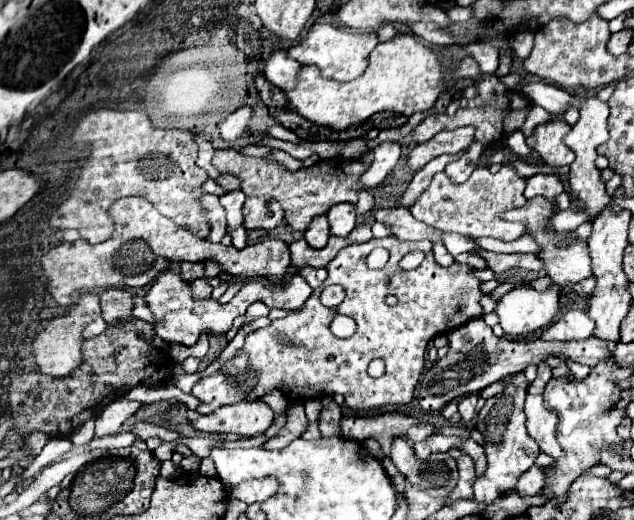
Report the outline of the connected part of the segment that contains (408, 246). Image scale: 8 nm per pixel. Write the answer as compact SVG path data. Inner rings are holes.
M396 235L382 239L372 237L368 243L352 243L340 249L326 269L328 279L324 283L342 285L346 289L344 301L336 309L324 307L320 303L322 289L314 289L300 309L284 319L272 321L268 327L248 333L242 347L248 355L248 369L230 375L216 371L200 379L192 387L192 395L202 401L198 413L208 415L224 405L254 401L272 389L282 391L290 401L308 401L340 393L344 403L354 411L380 409L384 405L408 405L424 371L428 343L440 333L448 333L482 317L480 299L484 293L480 289L482 281L474 275L476 269L460 263L440 267L434 261L430 239L402 241ZM374 247L390 251L386 267L378 271L368 269L366 265L366 257ZM412 251L422 251L426 255L424 261L412 271L400 269L400 259ZM386 295L396 295L398 303L394 307L386 305ZM338 313L352 317L358 325L356 333L348 339L338 339L330 331L330 323ZM330 355L334 359L328 359ZM376 357L386 363L386 373L378 379L366 373L368 361ZM250 379L254 379L254 385L248 383Z

